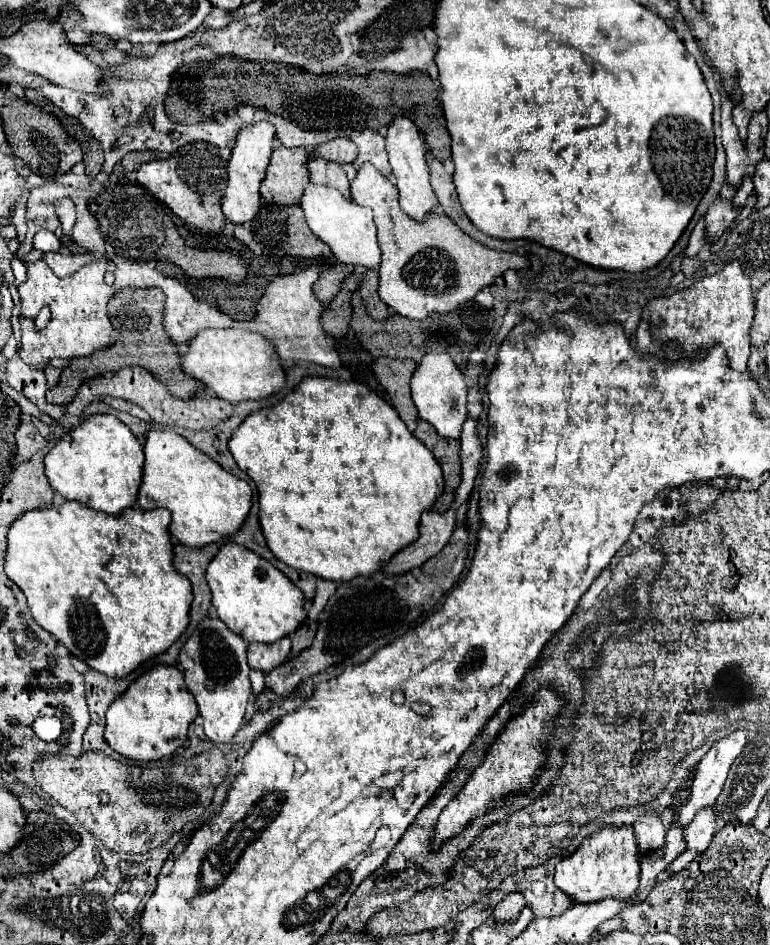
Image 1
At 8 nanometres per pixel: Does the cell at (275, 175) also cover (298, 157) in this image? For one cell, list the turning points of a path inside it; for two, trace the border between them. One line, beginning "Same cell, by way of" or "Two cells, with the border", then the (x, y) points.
Same cell, by way of (286, 163)

